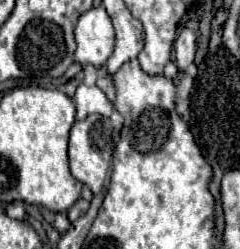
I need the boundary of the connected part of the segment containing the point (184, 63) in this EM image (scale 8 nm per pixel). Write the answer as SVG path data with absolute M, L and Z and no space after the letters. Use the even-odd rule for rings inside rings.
M183 28L179 38L175 40L175 60L177 60L177 68L181 72L185 72L189 68L189 64L193 64L195 50L197 50L197 42L195 42L193 30Z

